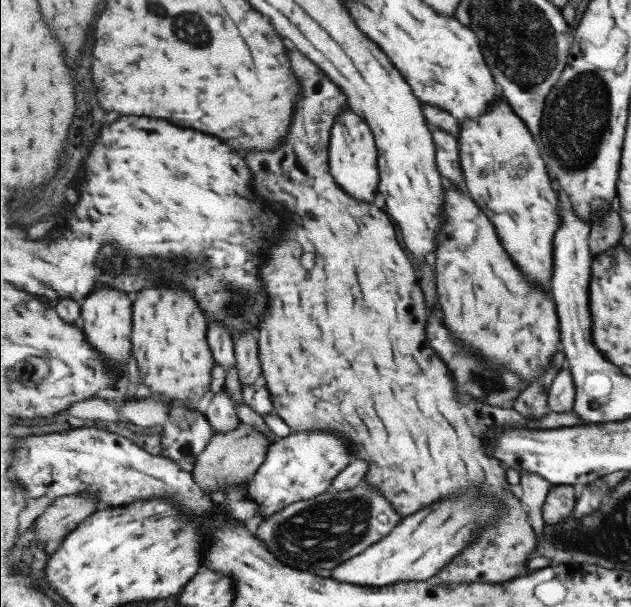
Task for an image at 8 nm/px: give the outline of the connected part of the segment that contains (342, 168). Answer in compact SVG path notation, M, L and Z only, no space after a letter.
M348 105L348 109L343 109L343 113L338 114L329 149L330 169L333 176L337 178L338 185L358 200L378 202L381 185L379 153L376 137L365 121L365 117L360 117Z

